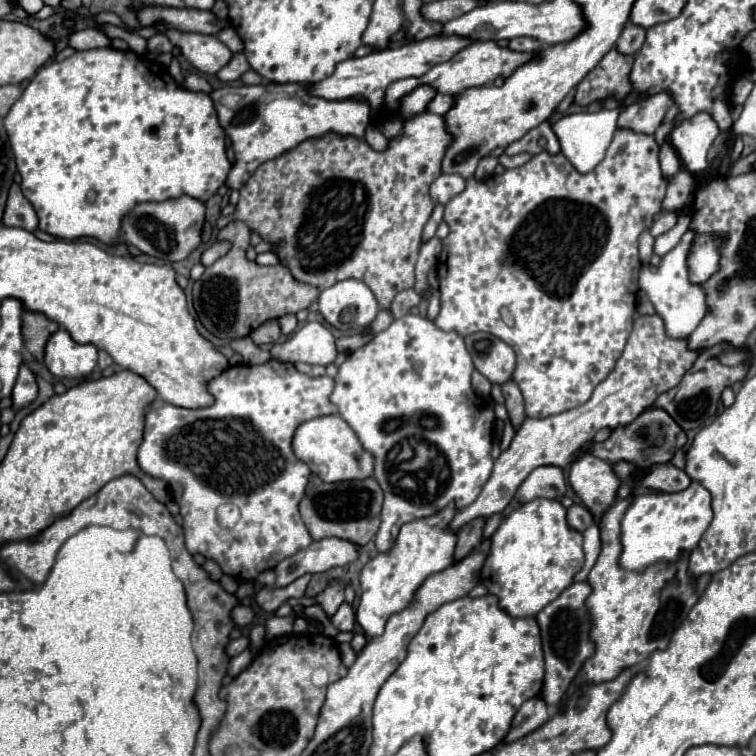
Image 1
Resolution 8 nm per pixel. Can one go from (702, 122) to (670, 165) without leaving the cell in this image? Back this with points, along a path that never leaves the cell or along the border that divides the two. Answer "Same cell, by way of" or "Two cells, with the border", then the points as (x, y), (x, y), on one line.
Two cells, with the border (668, 140), (671, 142), (671, 145), (673, 145), (673, 147), (676, 149), (676, 152), (678, 153), (680, 160), (682, 161), (683, 167)

